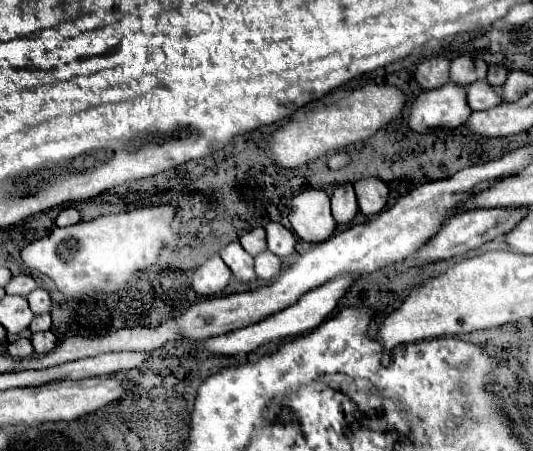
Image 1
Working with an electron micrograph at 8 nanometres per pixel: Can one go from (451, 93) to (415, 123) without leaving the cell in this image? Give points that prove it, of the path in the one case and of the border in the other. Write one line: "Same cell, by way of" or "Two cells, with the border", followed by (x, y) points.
Same cell, by way of (426, 104), (417, 116)

